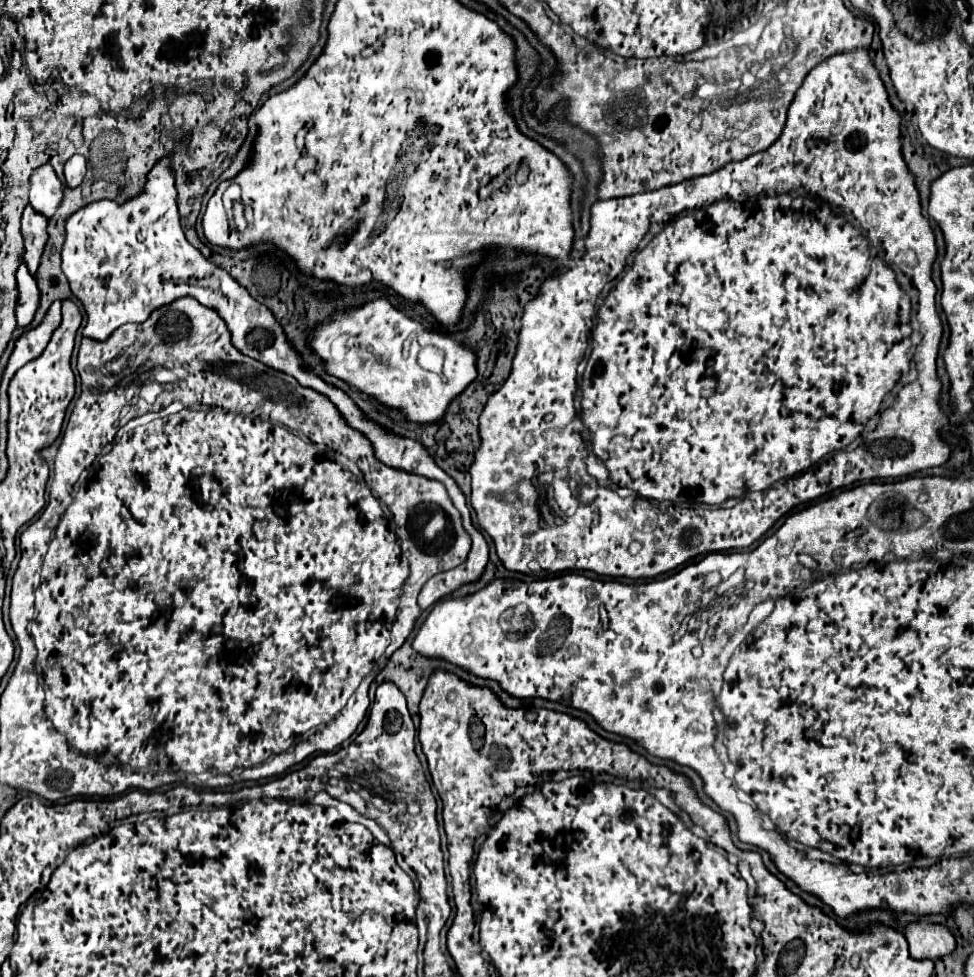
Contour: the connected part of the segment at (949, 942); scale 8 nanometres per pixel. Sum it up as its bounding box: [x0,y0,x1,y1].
[905,923,955,959]

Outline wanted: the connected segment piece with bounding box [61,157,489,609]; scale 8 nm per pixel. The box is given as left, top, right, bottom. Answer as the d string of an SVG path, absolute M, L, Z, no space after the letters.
M169 157L159 159L155 163L153 171L149 171L147 175L145 191L135 199L123 205L117 205L113 201L95 201L67 219L67 239L61 253L61 269L69 279L73 295L83 303L87 311L87 325L83 329L83 335L93 341L105 341L121 325L143 323L155 309L169 305L179 297L193 297L201 305L215 309L219 317L225 321L233 337L233 345L243 355L253 357L275 371L283 371L295 377L299 385L325 395L343 415L345 423L371 441L377 461L381 461L387 467L441 481L447 487L453 505L463 515L463 527L469 531L473 539L473 567L459 565L453 571L443 571L431 577L419 593L419 607L427 609L443 597L451 595L461 585L479 581L489 563L489 547L485 537L473 527L465 495L461 493L453 477L449 477L443 469L435 465L435 461L429 457L427 449L421 443L385 433L381 427L369 423L359 411L359 407L341 389L327 385L317 375L305 371L301 367L299 353L295 353L295 349L287 343L285 333L281 325L275 321L273 313L265 305L257 303L245 287L241 287L227 271L205 259L203 253L185 239L177 211L175 177L169 163Z

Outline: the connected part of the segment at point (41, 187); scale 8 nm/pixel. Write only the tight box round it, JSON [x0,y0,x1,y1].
[29,165,63,219]

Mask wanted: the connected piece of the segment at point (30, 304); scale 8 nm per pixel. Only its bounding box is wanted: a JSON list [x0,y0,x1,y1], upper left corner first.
[15,263,41,327]

